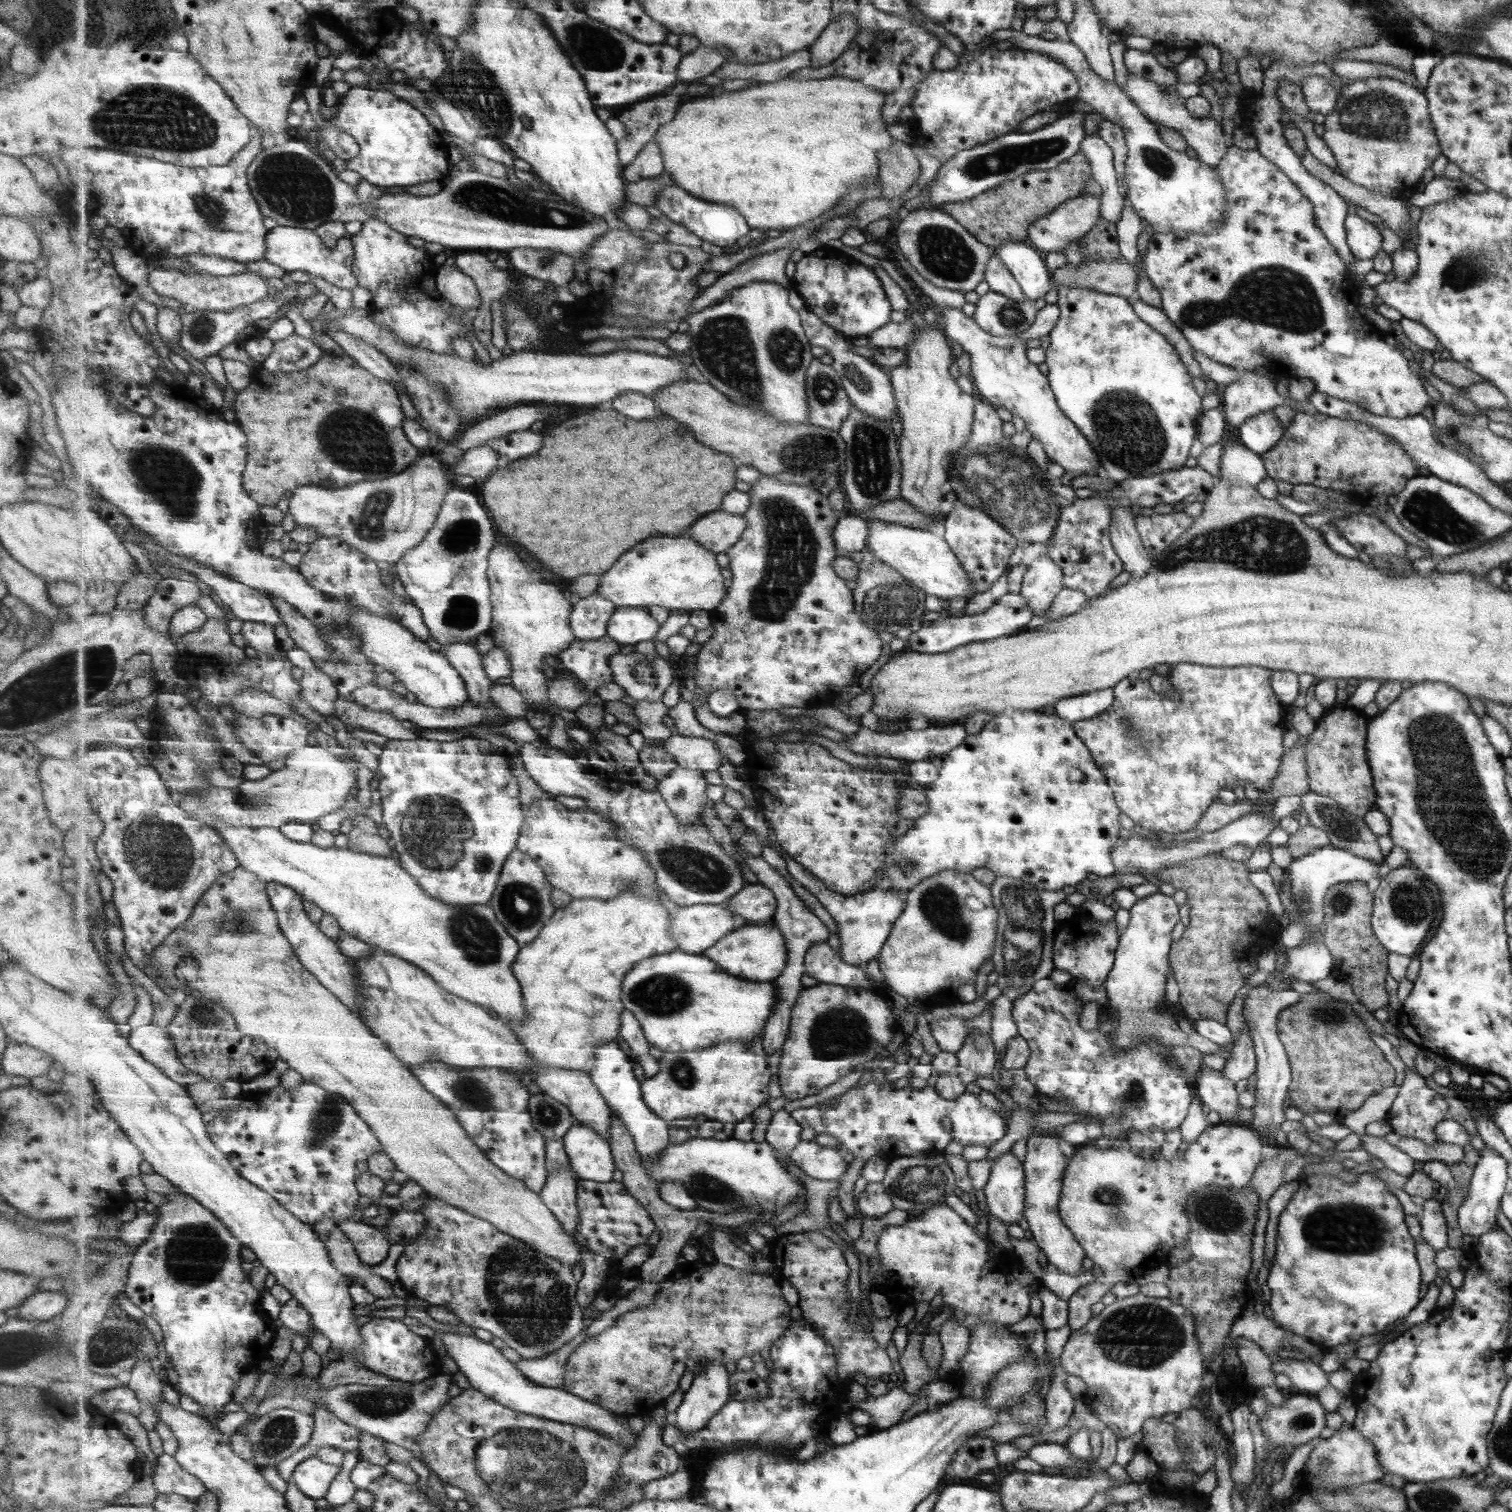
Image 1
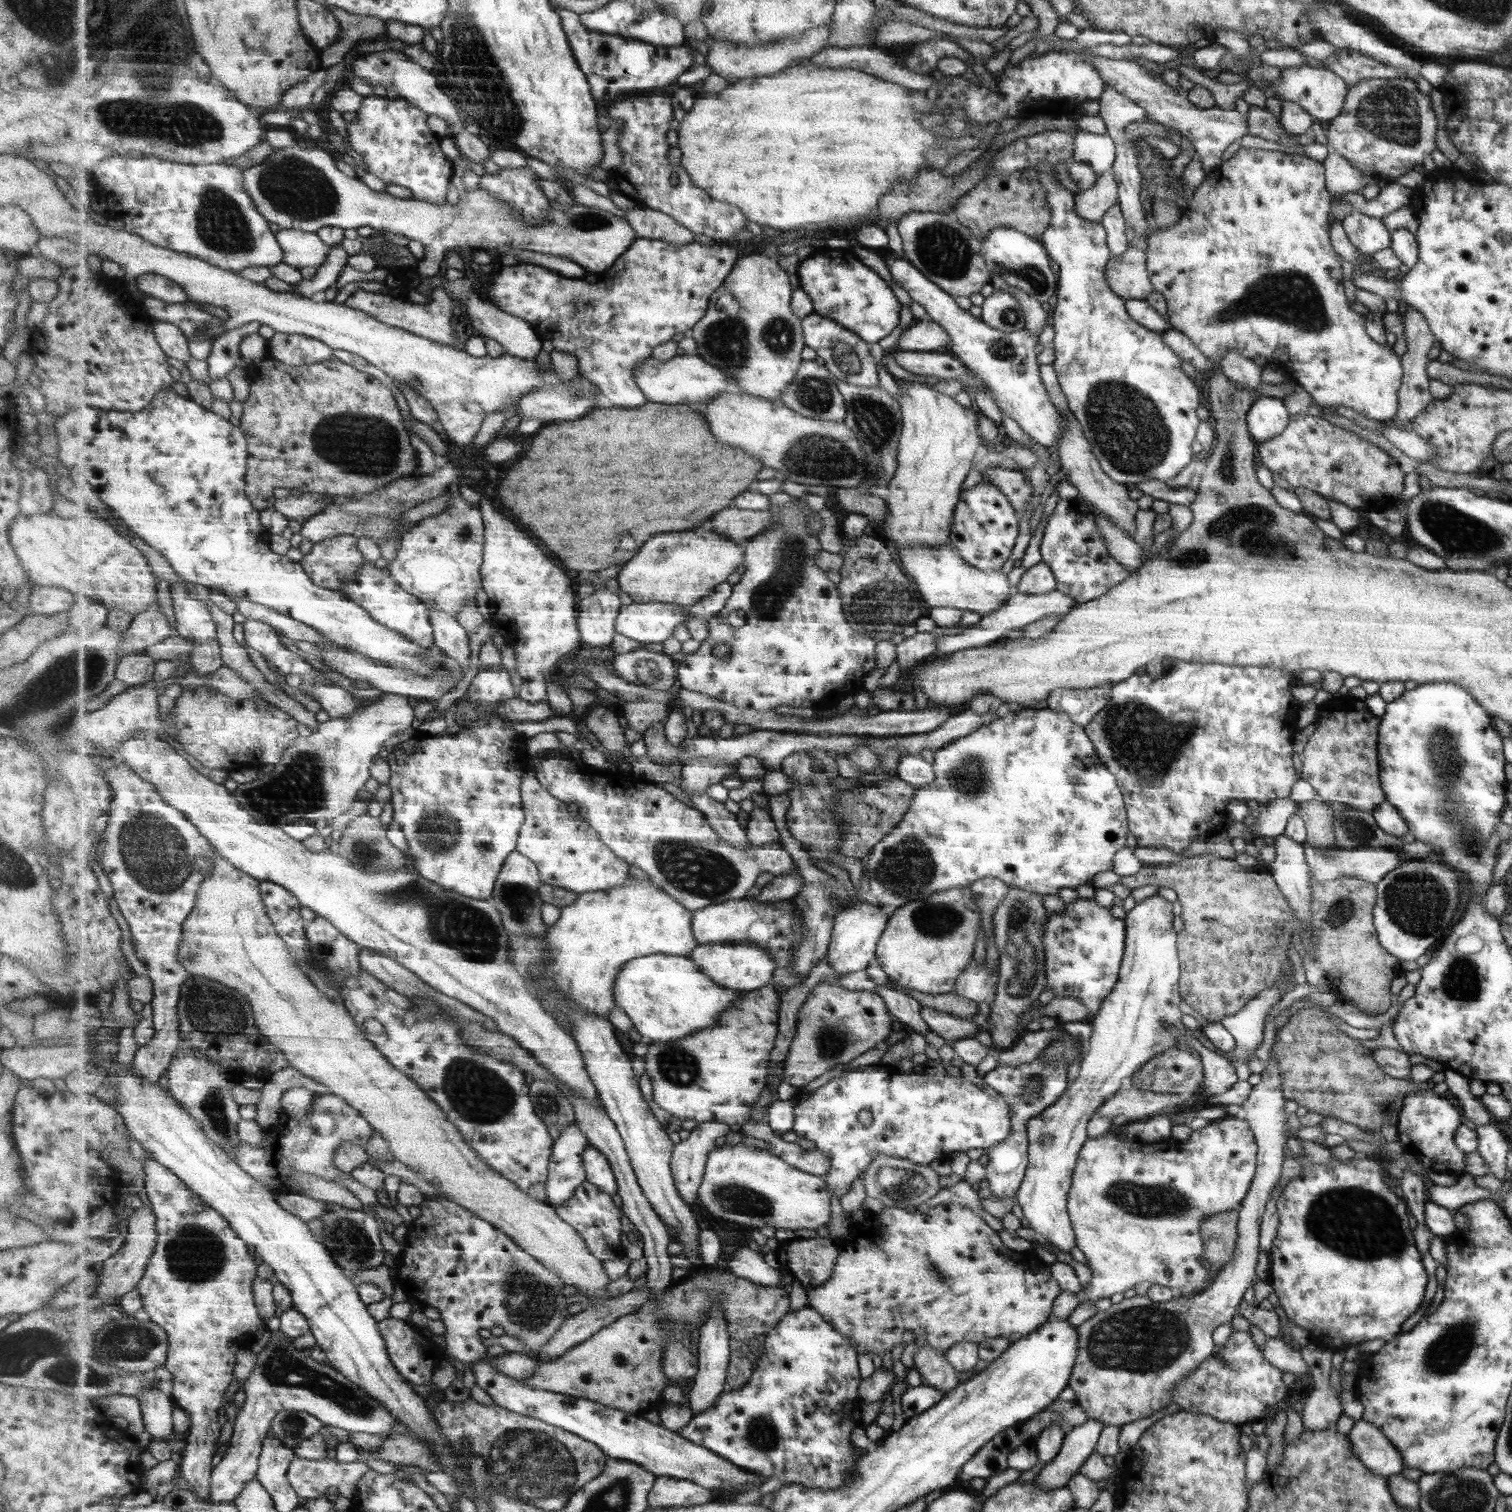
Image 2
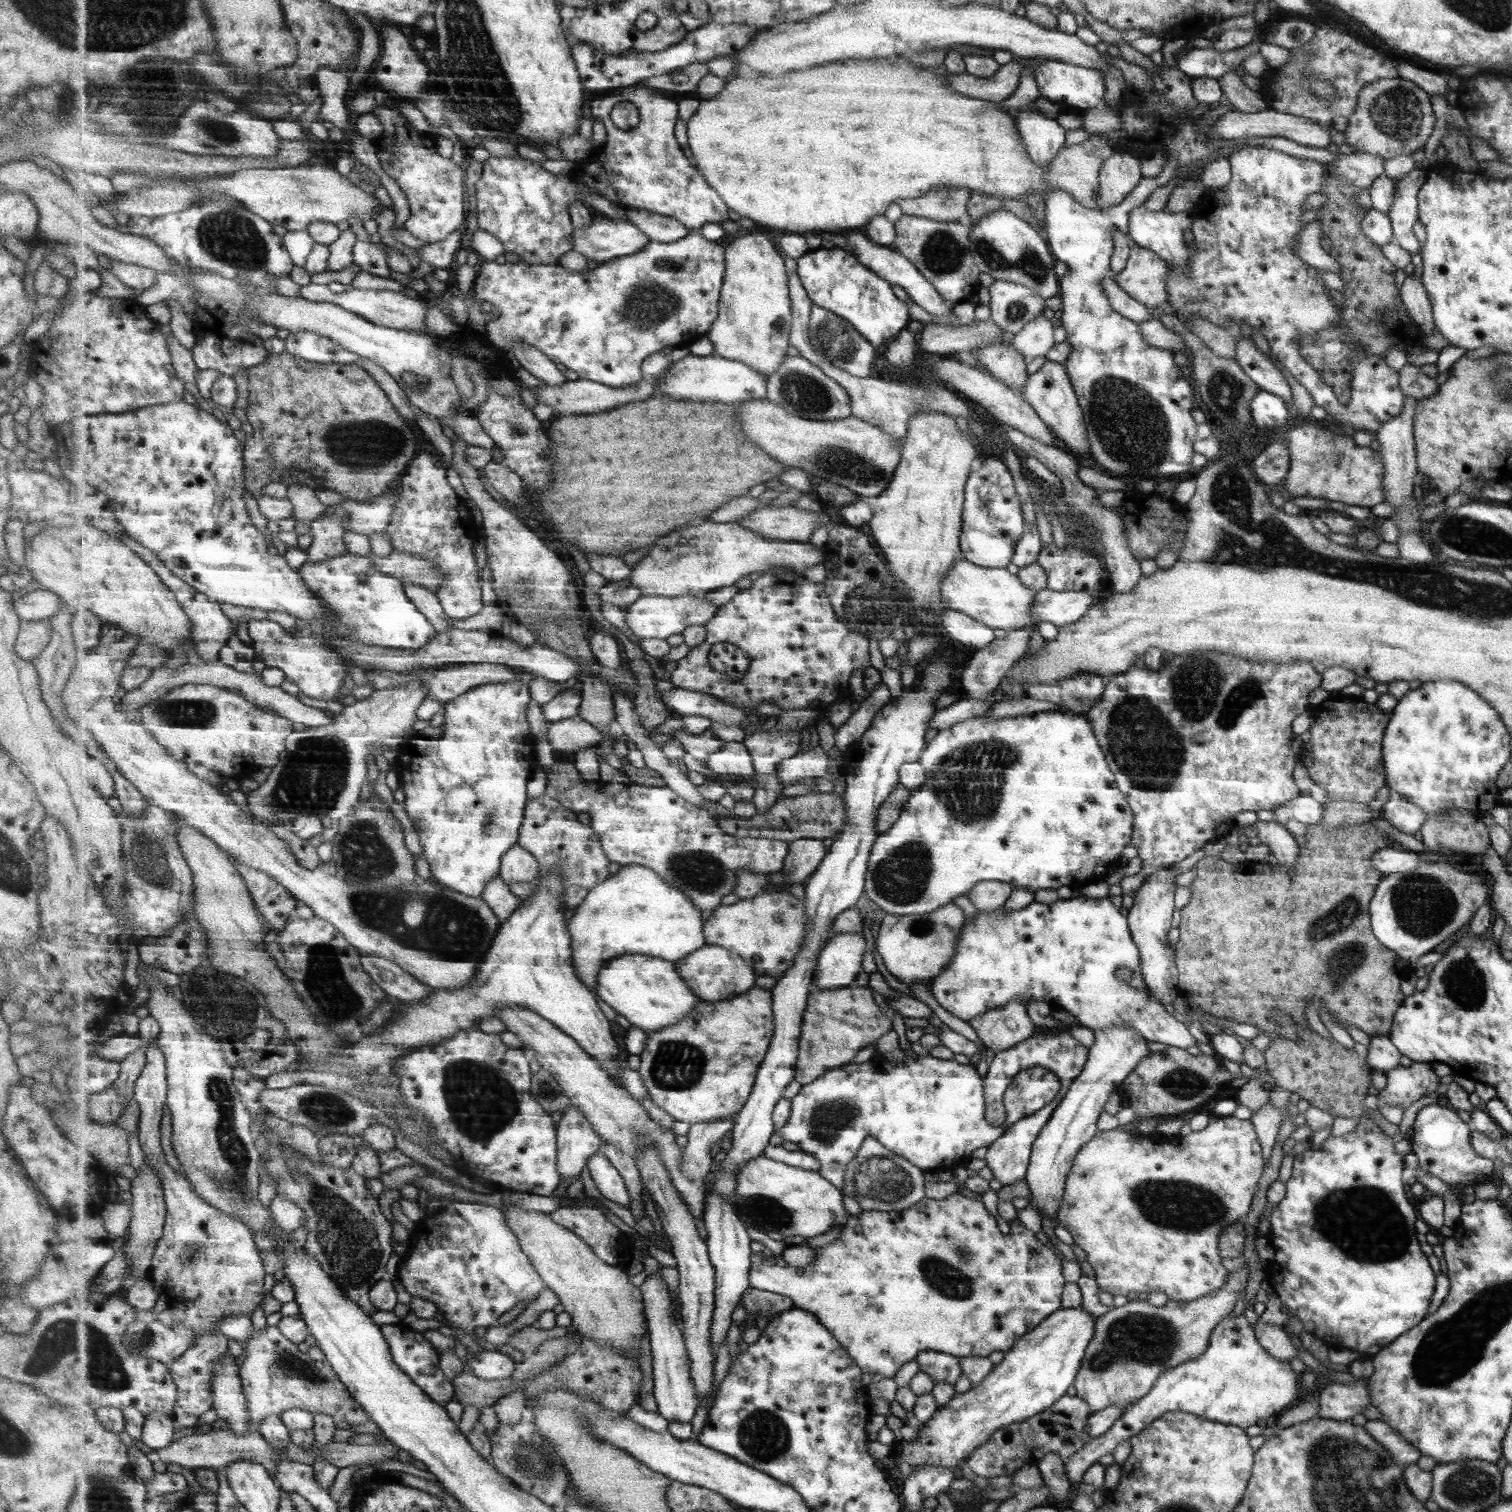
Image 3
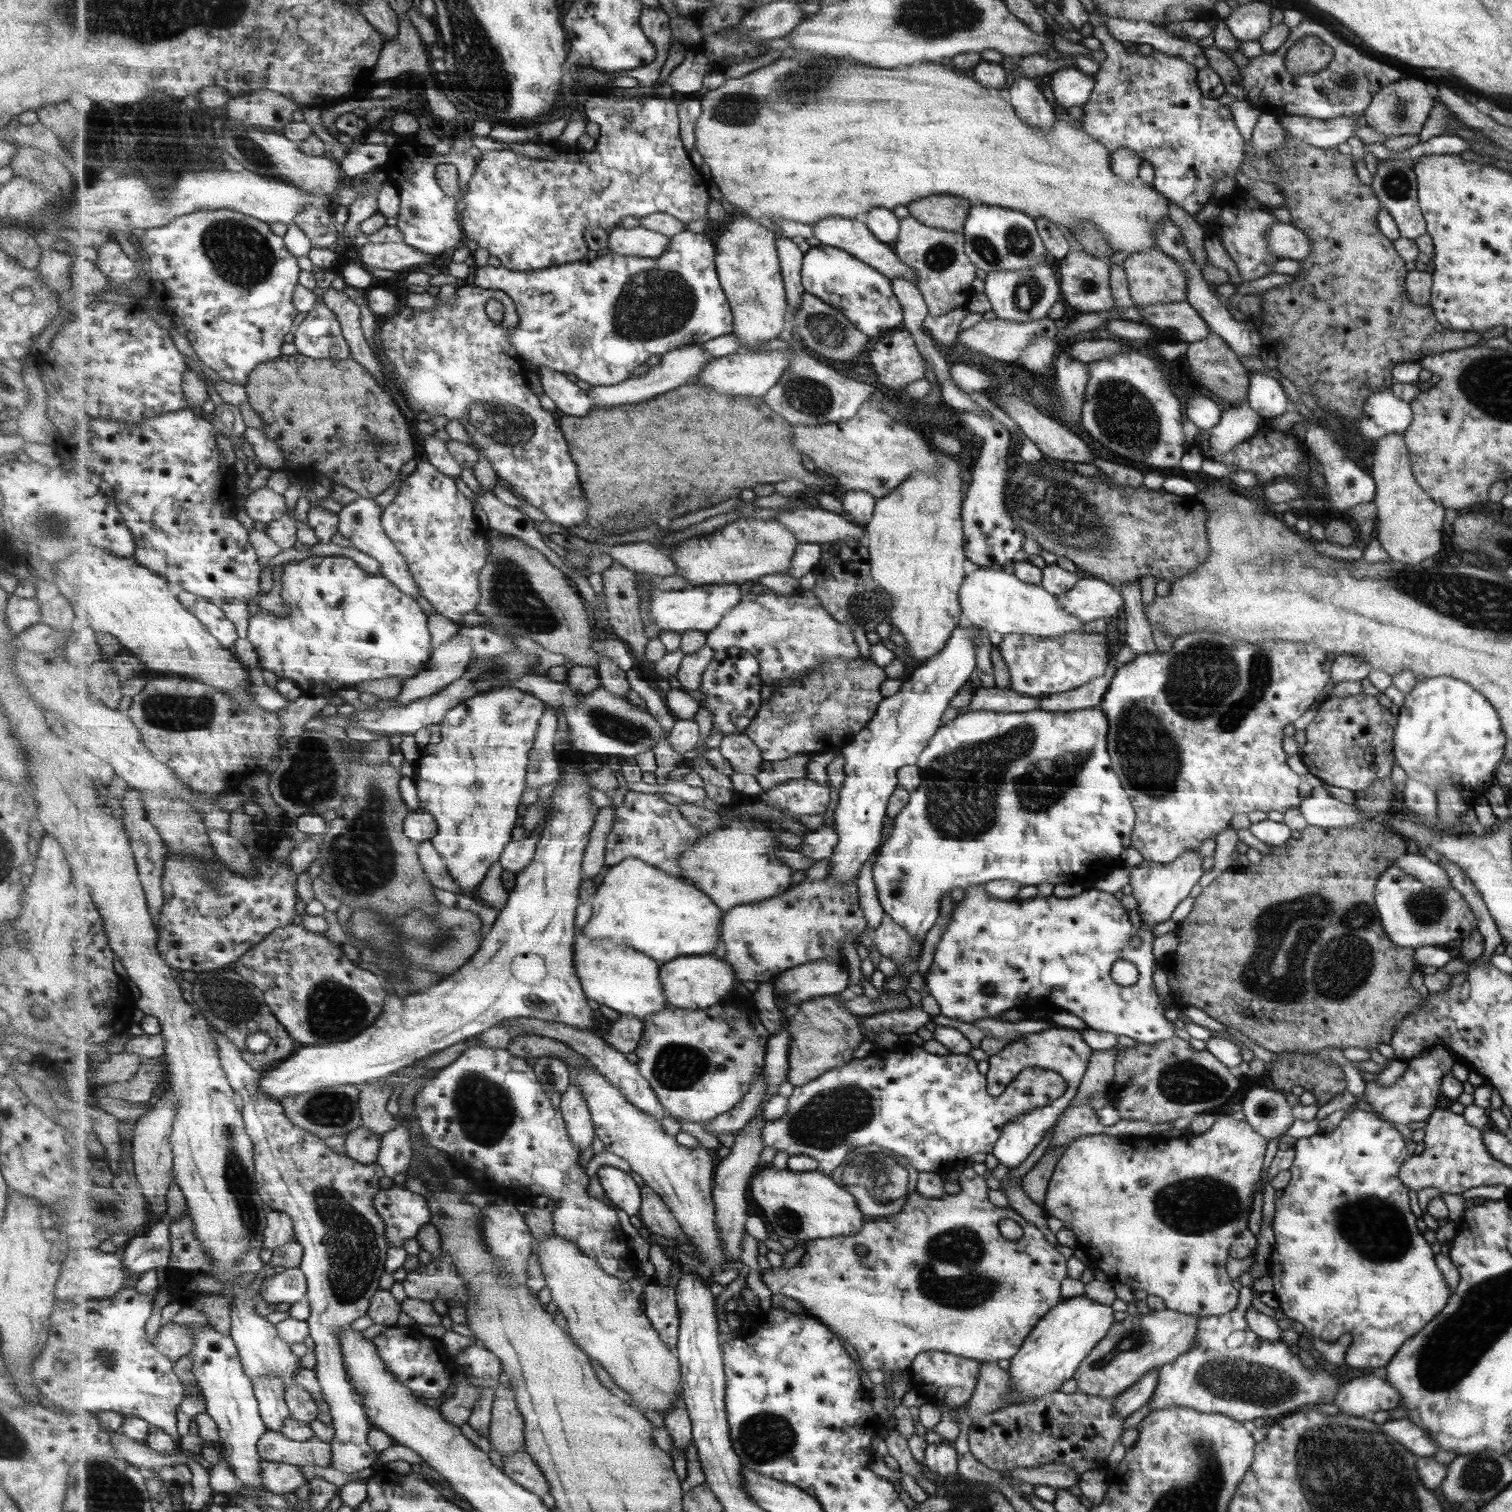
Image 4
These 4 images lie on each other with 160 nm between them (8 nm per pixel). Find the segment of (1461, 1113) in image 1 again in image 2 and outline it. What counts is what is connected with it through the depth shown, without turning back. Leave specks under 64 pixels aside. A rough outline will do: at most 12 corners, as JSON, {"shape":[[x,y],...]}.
{"shape":[[1316,1007],[1276,1028],[1285,1100],[1380,1133],[1396,1079]]}

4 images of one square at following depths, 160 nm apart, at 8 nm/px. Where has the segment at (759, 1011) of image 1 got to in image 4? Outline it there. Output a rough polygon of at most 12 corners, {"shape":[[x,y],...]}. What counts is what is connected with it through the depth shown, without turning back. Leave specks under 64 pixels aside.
{"shape":[[576,939],[588,998],[645,1021],[670,1006],[661,962]]}

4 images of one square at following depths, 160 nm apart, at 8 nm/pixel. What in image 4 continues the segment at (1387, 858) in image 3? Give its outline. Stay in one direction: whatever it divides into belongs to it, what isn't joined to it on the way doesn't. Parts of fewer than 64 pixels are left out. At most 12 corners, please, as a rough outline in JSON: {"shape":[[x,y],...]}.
{"shape":[[1404,853],[1394,865],[1427,888],[1450,885],[1438,863],[1421,853]]}

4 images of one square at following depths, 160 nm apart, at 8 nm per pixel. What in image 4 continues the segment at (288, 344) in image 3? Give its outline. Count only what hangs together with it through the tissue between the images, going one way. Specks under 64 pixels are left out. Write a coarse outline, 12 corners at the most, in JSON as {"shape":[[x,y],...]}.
{"shape":[[316,304],[294,334],[298,352],[352,358],[342,326]]}

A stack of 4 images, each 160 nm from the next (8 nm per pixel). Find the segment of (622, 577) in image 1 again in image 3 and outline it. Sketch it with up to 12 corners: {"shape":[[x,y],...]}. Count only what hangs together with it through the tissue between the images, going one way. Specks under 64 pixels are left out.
{"shape":[[709,520],[659,538],[629,579],[675,598],[775,567],[823,565],[824,546]]}

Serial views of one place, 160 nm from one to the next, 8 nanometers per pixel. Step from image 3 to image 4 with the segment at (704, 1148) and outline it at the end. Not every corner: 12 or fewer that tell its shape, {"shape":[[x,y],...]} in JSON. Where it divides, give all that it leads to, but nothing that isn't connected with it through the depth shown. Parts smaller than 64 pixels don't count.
{"shape":[[764,1073],[735,1108],[704,1124],[713,1137],[738,1134],[765,1097]]}

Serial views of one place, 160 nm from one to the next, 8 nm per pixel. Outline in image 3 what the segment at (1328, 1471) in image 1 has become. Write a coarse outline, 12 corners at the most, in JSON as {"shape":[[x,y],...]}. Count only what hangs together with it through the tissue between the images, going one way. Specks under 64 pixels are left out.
{"shape":[[1379,1419],[1362,1427],[1401,1468],[1421,1456]]}

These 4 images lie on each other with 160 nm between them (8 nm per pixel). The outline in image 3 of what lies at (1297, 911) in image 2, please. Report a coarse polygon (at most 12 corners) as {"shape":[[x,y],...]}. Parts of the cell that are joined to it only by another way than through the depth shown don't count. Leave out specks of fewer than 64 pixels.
{"shape":[[1255,822],[1254,842],[1265,844],[1279,866],[1292,866],[1298,844],[1284,825]]}

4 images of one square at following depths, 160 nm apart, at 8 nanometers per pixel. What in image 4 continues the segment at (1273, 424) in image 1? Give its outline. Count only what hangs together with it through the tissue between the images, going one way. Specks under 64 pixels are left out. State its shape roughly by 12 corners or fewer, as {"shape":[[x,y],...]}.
{"shape":[[1249,371],[1247,402],[1263,420],[1290,408],[1271,375]]}

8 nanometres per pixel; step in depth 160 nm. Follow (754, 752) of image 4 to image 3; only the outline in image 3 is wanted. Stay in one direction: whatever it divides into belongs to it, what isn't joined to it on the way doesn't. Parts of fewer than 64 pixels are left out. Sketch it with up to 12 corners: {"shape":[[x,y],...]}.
{"shape":[[743,741],[721,743],[706,758],[718,776],[749,779],[756,775]]}

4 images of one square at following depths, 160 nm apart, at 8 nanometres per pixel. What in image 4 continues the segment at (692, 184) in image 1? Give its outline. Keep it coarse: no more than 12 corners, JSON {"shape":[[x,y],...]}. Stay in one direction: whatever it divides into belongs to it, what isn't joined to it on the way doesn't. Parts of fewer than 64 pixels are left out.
{"shape":[[815,52],[701,97],[774,224],[943,194],[1155,249],[1167,198],[933,63]]}

